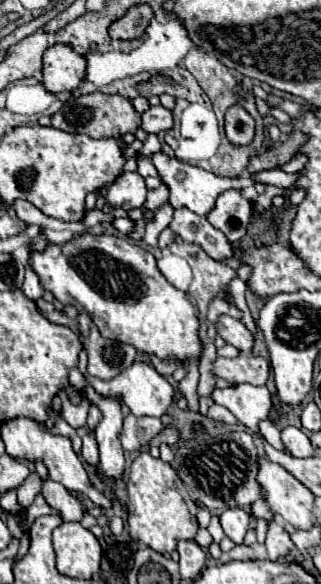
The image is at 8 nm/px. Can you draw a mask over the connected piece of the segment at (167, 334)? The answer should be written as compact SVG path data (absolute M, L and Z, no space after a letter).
M81 234L61 246L49 244L45 252L31 254L31 266L41 278L45 290L51 290L61 304L73 304L87 312L103 338L111 338L129 344L145 354L155 354L161 360L173 360L179 364L199 362L203 352L203 342L199 338L199 316L197 308L191 304L187 294L175 288L157 268L155 256L145 248L127 242L119 236L109 234Z

